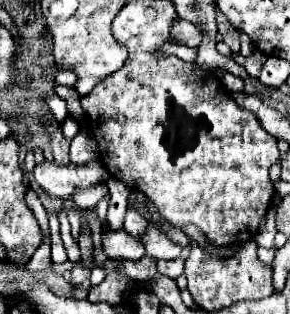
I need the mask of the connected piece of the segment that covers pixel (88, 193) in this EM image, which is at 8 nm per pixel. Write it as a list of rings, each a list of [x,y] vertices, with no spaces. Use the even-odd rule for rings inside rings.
[[[97,184],[97,186],[85,188],[85,190],[75,190],[73,202],[75,202],[79,208],[95,208],[97,202],[99,202],[105,194],[107,194],[107,186],[105,186],[105,184]]]

